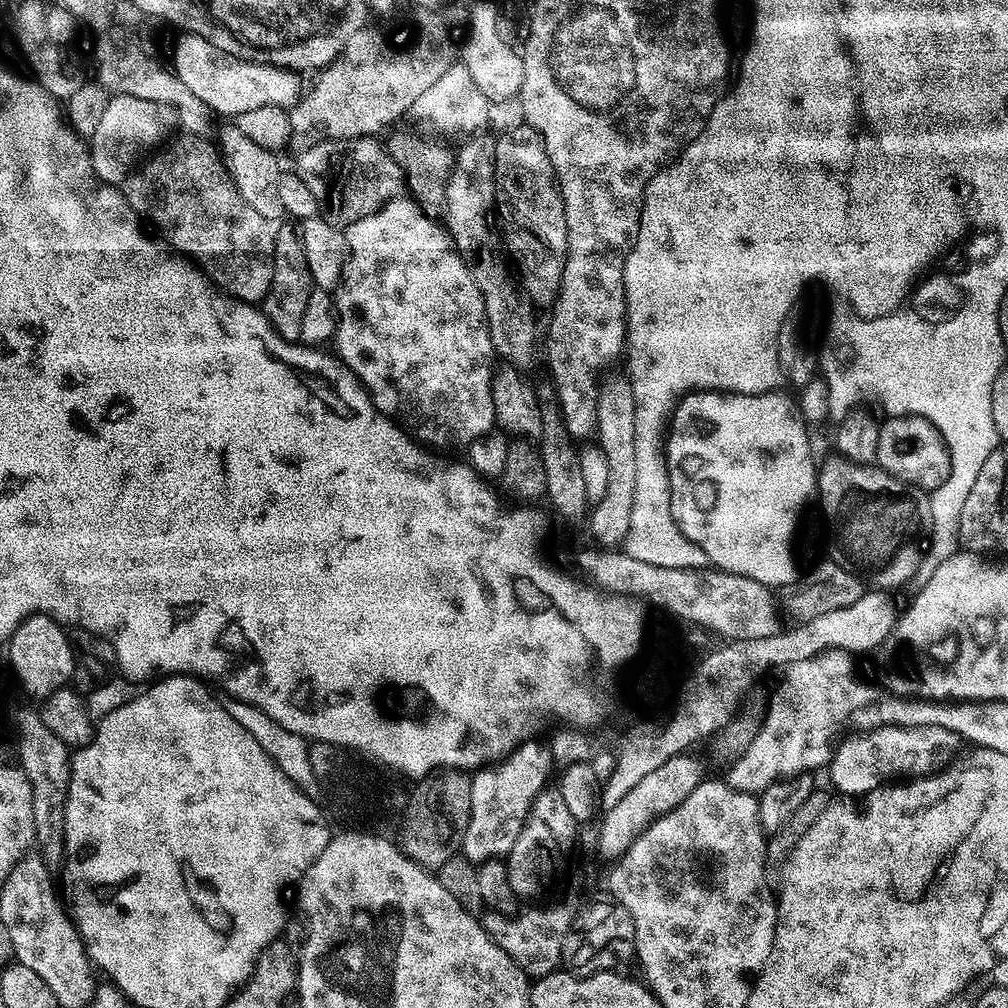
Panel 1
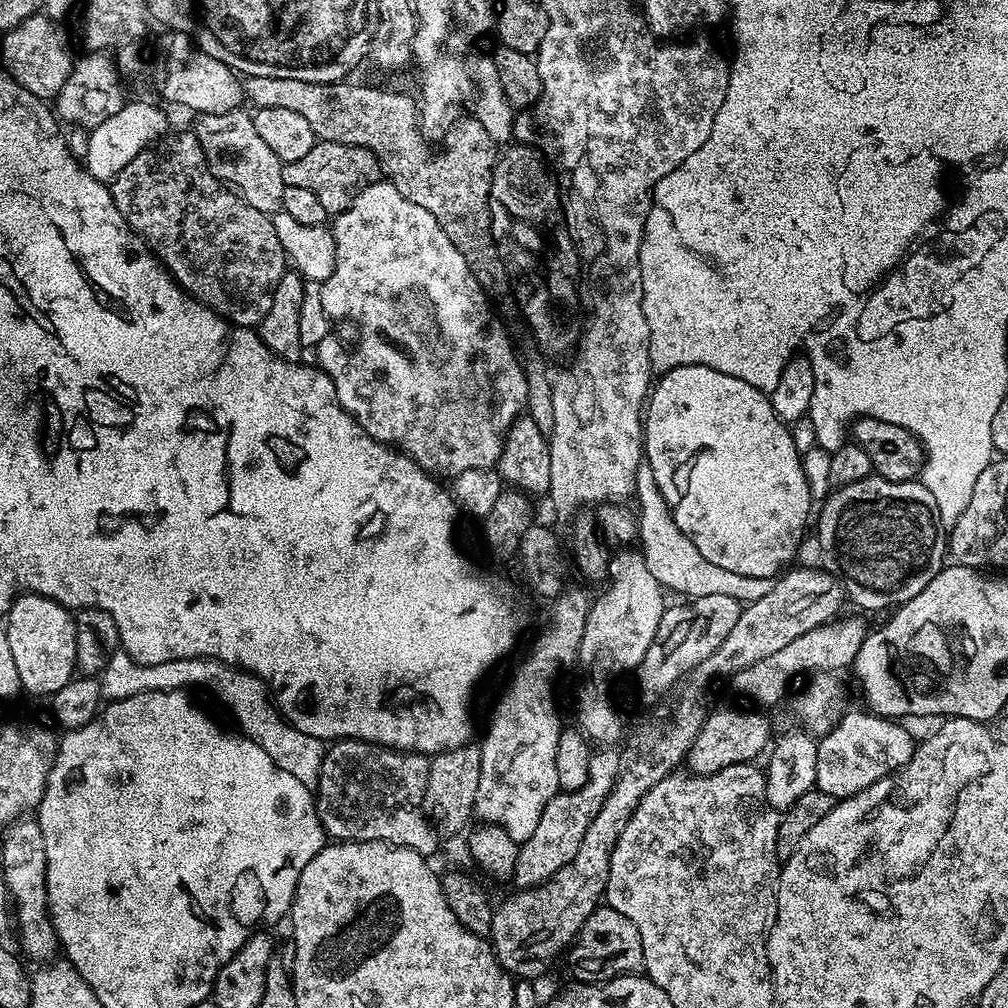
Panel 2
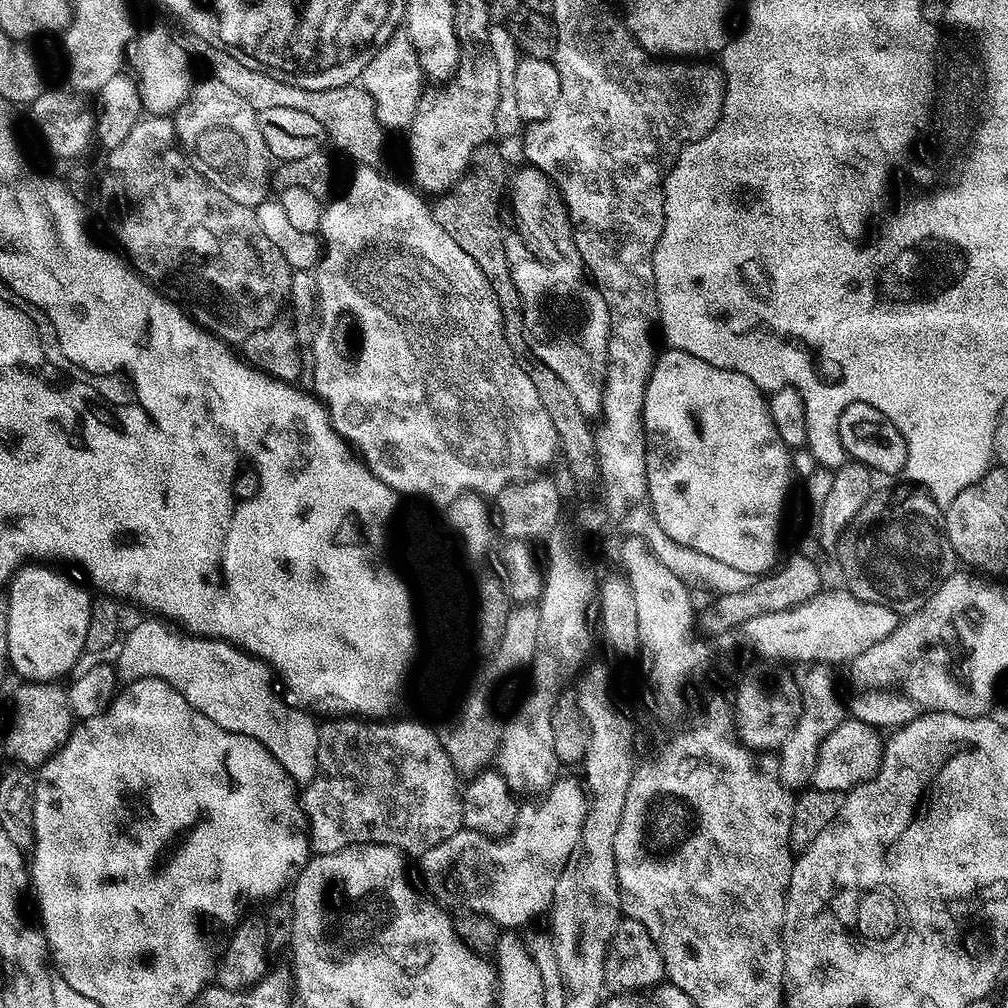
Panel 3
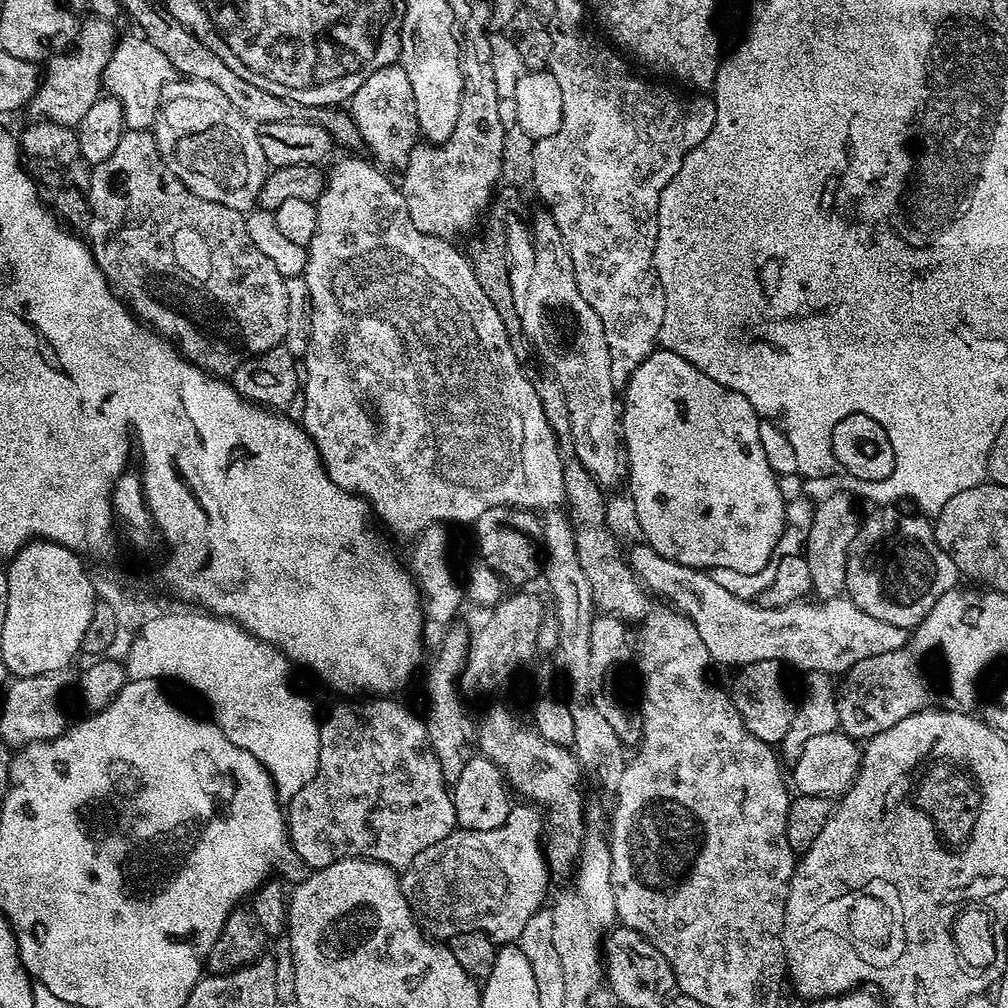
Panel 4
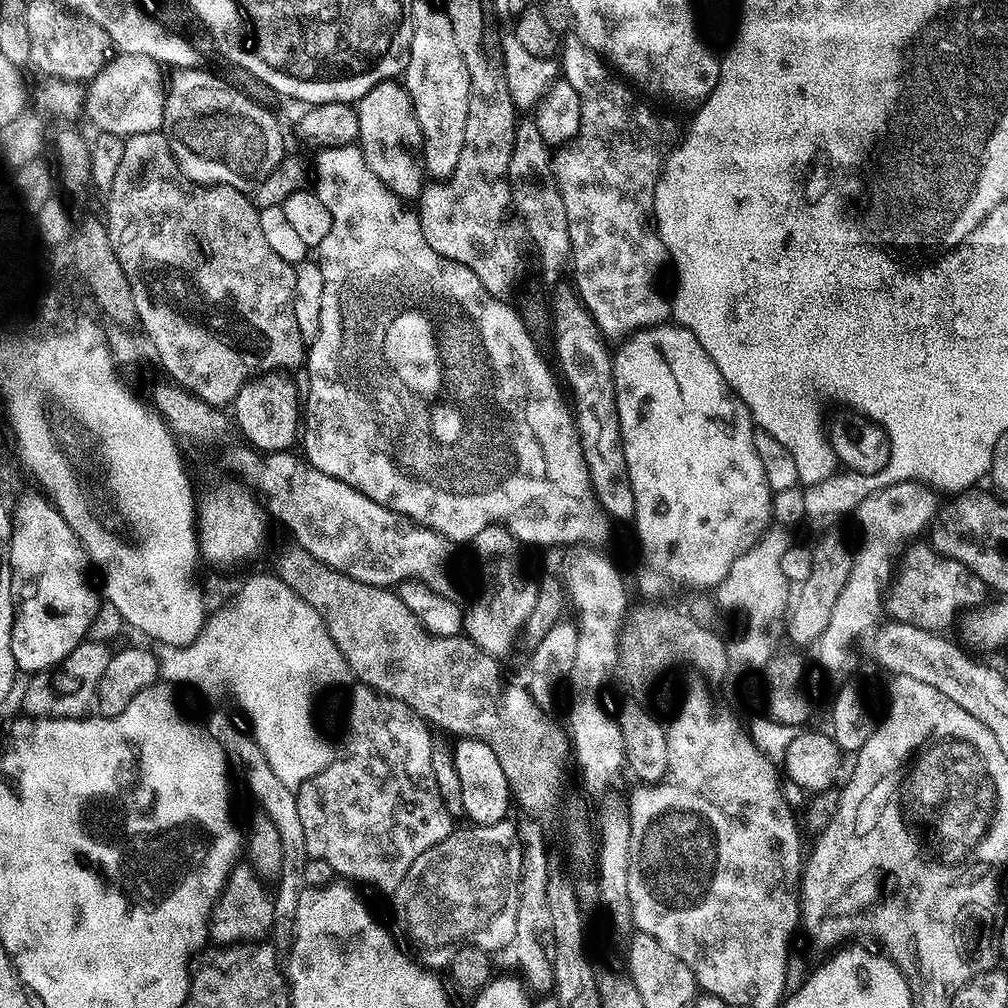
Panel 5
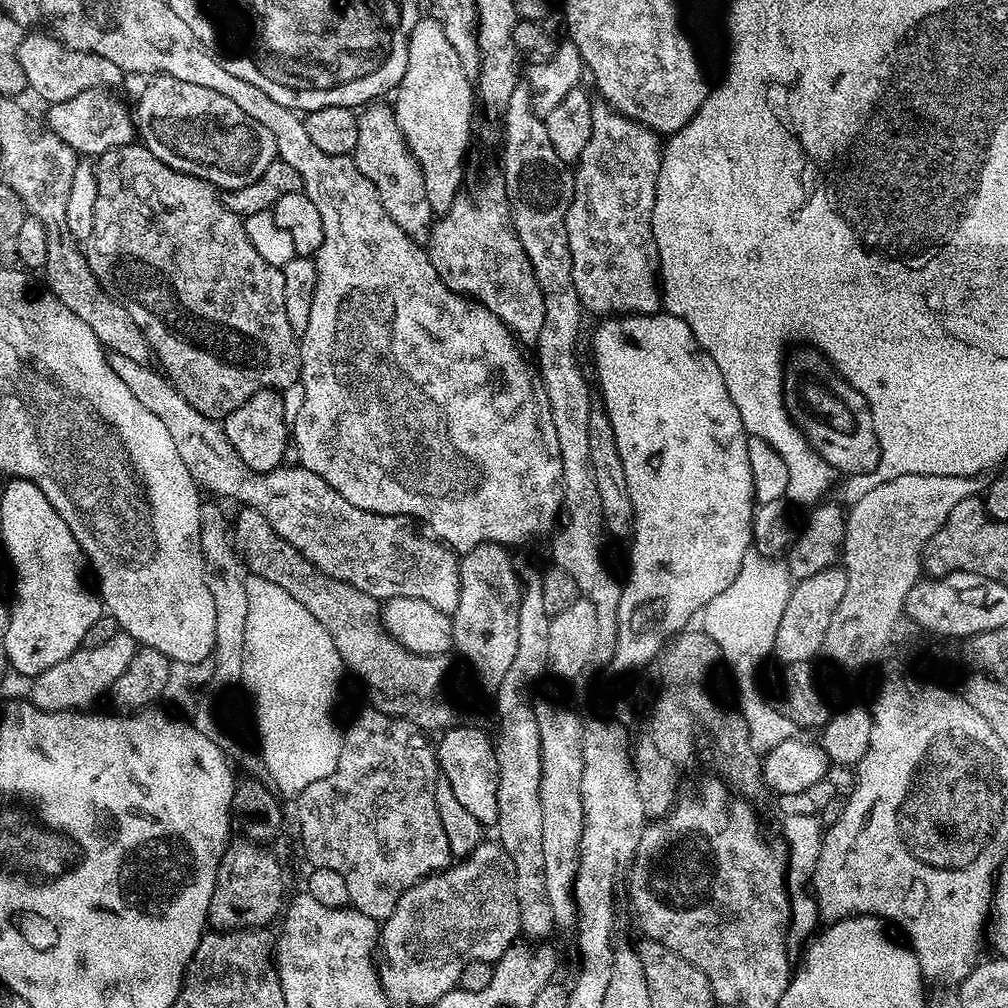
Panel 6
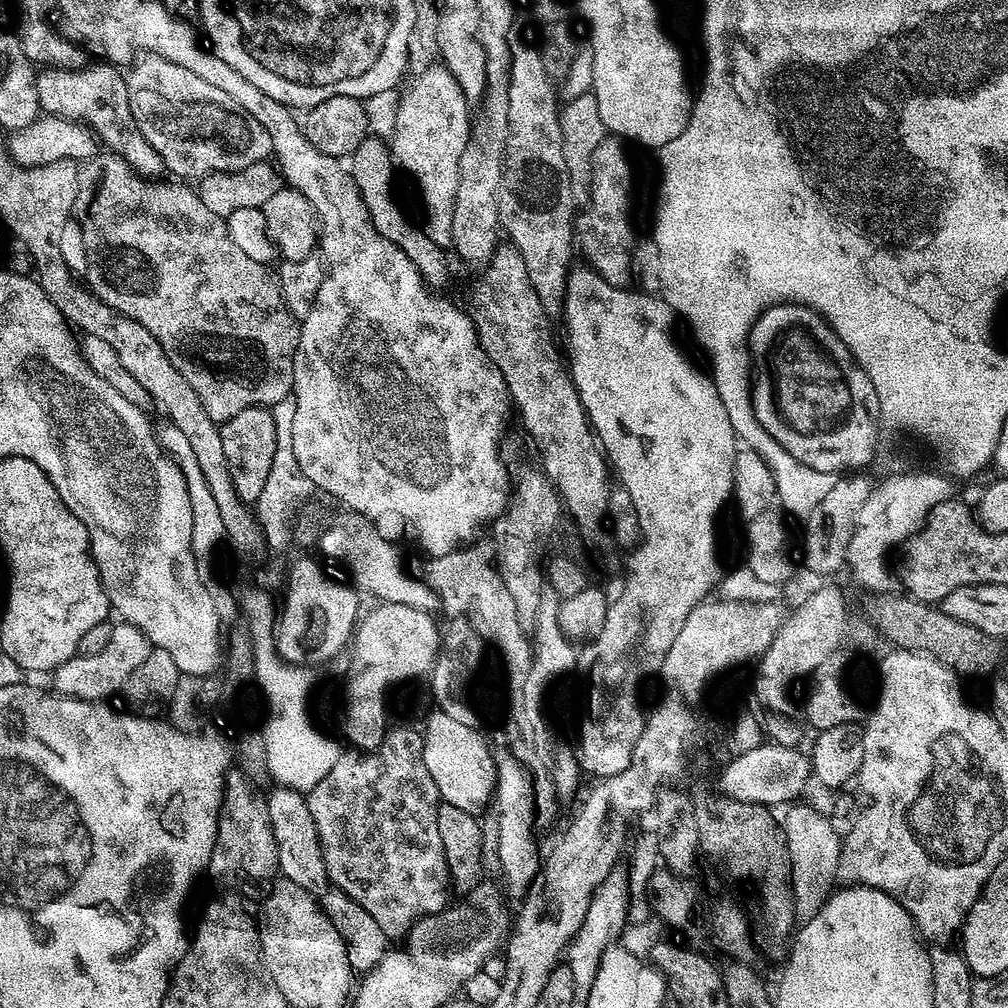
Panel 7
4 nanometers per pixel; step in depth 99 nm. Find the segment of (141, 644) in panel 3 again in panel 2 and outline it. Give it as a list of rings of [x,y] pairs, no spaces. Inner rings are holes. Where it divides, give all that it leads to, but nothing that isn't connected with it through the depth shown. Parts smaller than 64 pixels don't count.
[[[123,650],[112,653],[106,662],[103,672],[98,676],[100,694],[105,701],[132,699],[144,692],[174,692],[188,690],[191,684],[205,684],[224,703],[226,711],[232,715],[235,727],[254,741],[286,774],[294,774],[298,782],[307,788],[315,789],[324,757],[325,741],[314,738],[310,734],[302,734],[293,724],[289,724],[280,715],[275,703],[266,691],[266,685],[258,676],[241,670],[231,664],[223,664],[220,660],[190,658],[174,662],[158,662],[157,664],[139,664],[133,656]]]

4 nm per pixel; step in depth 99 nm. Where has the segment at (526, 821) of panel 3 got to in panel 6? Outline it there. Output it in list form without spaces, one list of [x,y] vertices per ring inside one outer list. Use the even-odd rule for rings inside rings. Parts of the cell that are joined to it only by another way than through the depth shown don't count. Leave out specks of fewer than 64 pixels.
[[[485,839],[477,848],[469,853],[468,856],[457,859],[448,865],[442,872],[430,876],[424,876],[414,886],[410,886],[398,898],[394,910],[388,920],[383,921],[382,927],[378,932],[378,948],[384,952],[384,960],[388,964],[381,963],[378,971],[380,973],[380,984],[384,987],[384,995],[388,997],[393,1005],[395,1004],[425,1004],[431,1006],[436,1000],[442,998],[444,994],[457,987],[460,982],[460,970],[464,965],[481,960],[487,964],[492,964],[503,954],[508,947],[521,935],[519,922],[518,898],[515,897],[515,868],[514,862],[511,861],[510,854],[495,839]]]

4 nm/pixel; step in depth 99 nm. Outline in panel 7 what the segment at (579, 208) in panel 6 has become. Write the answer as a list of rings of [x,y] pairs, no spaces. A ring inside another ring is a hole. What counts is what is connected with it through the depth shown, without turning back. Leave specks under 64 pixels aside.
[[[605,138],[598,146],[592,159],[592,187],[588,209],[579,213],[574,224],[578,237],[578,248],[584,251],[587,263],[593,272],[597,272],[606,282],[615,288],[628,288],[632,280],[632,251],[636,248],[636,228],[632,225],[632,160],[628,157],[625,141],[620,138]]]

